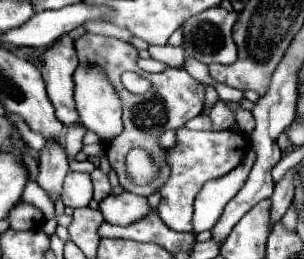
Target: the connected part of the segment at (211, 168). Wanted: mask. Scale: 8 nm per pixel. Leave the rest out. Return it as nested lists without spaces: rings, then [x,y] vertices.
[[[177,130],[177,144],[165,150],[165,160],[171,168],[169,180],[159,190],[161,202],[157,206],[159,216],[171,230],[179,232],[191,232],[191,218],[193,218],[193,202],[197,192],[203,188],[207,180],[221,178],[233,168],[241,164],[249,150],[249,140],[245,132],[231,132],[231,130],[219,130],[219,132],[199,132],[199,130]]]

